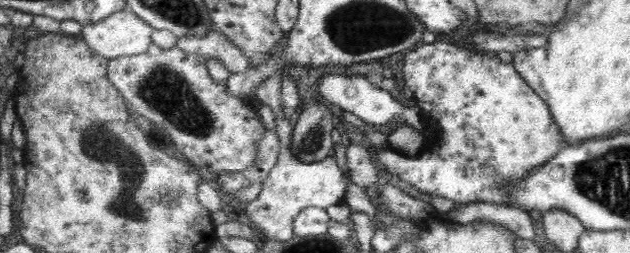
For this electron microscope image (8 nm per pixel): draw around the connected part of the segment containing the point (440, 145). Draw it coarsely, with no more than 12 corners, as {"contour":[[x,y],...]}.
{"contour":[[419,43],[403,84],[437,124],[415,156],[371,147],[395,180],[456,204],[508,188],[561,150],[516,71]]}

